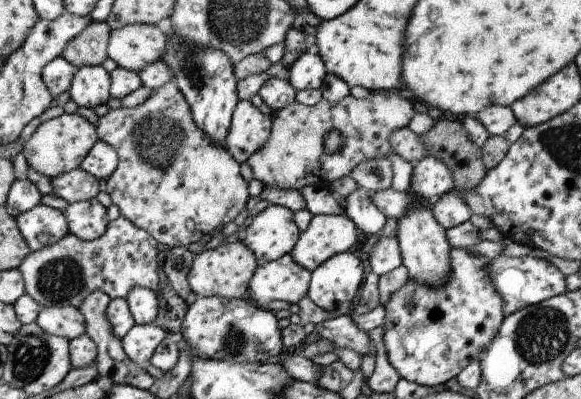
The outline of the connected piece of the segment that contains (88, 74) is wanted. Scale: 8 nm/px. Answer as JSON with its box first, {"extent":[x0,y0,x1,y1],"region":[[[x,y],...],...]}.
{"extent":[67,65,110,109],"region":[[[102,65],[78,67],[67,93],[77,106],[93,109],[103,105],[110,97],[109,74]]]}

